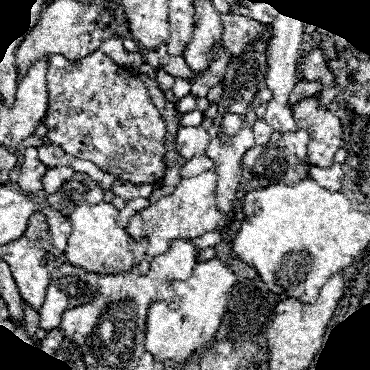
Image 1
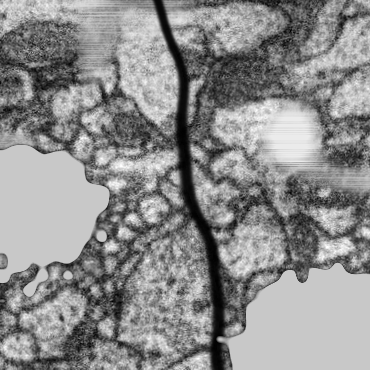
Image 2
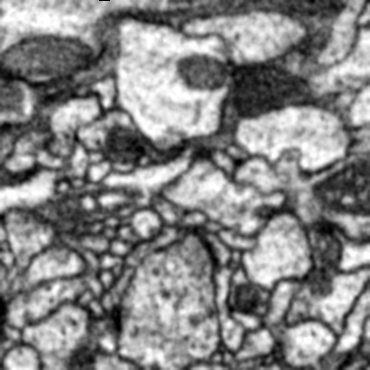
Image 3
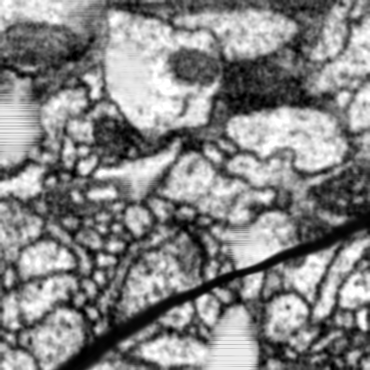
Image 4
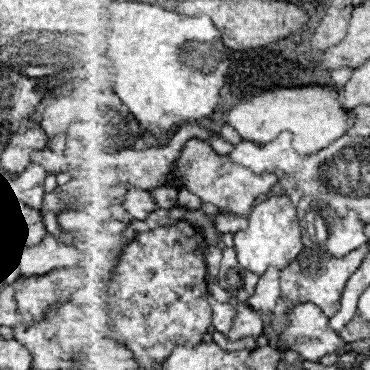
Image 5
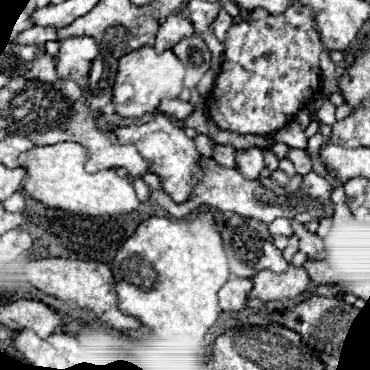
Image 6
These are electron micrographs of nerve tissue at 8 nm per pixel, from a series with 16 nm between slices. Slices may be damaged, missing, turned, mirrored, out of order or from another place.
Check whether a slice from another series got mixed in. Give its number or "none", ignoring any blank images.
none

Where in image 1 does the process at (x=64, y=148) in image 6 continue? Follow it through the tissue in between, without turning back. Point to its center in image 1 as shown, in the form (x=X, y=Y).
(x=174, y=335)

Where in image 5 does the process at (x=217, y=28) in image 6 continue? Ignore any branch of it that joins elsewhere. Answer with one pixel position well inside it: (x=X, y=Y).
(x=224, y=314)

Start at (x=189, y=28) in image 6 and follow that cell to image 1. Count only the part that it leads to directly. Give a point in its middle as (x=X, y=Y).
(x=59, y=227)

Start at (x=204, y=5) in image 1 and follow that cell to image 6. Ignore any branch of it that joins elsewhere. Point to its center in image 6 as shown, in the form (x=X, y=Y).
(x=345, y=164)

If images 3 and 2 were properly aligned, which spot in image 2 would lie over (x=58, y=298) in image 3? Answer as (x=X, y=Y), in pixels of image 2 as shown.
(x=57, y=284)

